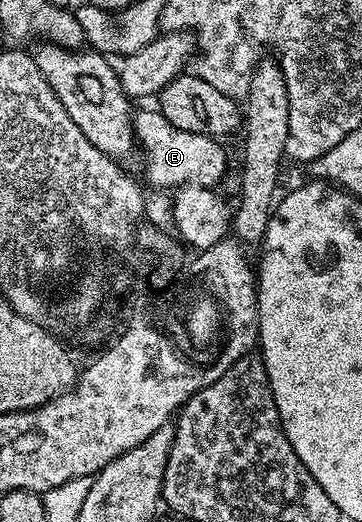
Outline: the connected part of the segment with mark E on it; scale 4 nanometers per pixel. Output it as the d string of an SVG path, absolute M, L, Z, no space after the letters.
M157 109L142 111L133 116L134 133L140 151L146 154L146 175L154 187L177 189L187 185L217 188L226 175L226 151L212 135L197 135L176 129Z

